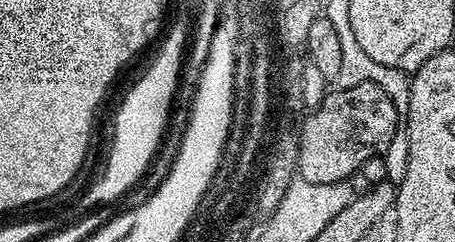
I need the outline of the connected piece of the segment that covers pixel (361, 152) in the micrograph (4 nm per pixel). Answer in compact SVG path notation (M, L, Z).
M358 83L349 89L336 87L333 90L333 93L319 98L316 109L308 114L310 120L304 128L301 164L305 179L310 183L338 183L355 178L368 159L387 151L390 141L402 125L401 110L397 109L390 95L386 95L386 91L378 87L378 83Z

